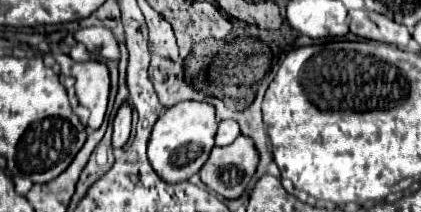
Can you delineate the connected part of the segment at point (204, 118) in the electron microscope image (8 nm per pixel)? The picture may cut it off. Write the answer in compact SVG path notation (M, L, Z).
M183 101L177 107L165 109L165 113L157 119L153 127L147 147L147 155L155 173L167 183L179 183L195 175L205 165L209 151L213 149L215 131L217 131L215 107L209 103Z

